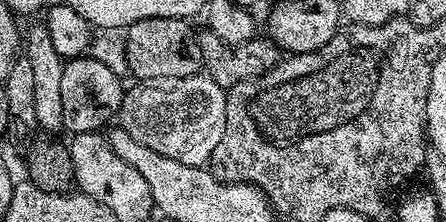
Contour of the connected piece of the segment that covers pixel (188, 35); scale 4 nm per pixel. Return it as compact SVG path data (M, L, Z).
M149 17L137 21L132 27L126 28L125 38L127 40L127 56L129 57L129 72L132 76L136 75L136 80L139 81L174 81L177 79L184 79L190 75L197 75L203 71L203 62L201 61L201 45L199 44L199 37L196 28L191 28L192 24L185 19L174 19L173 17Z

